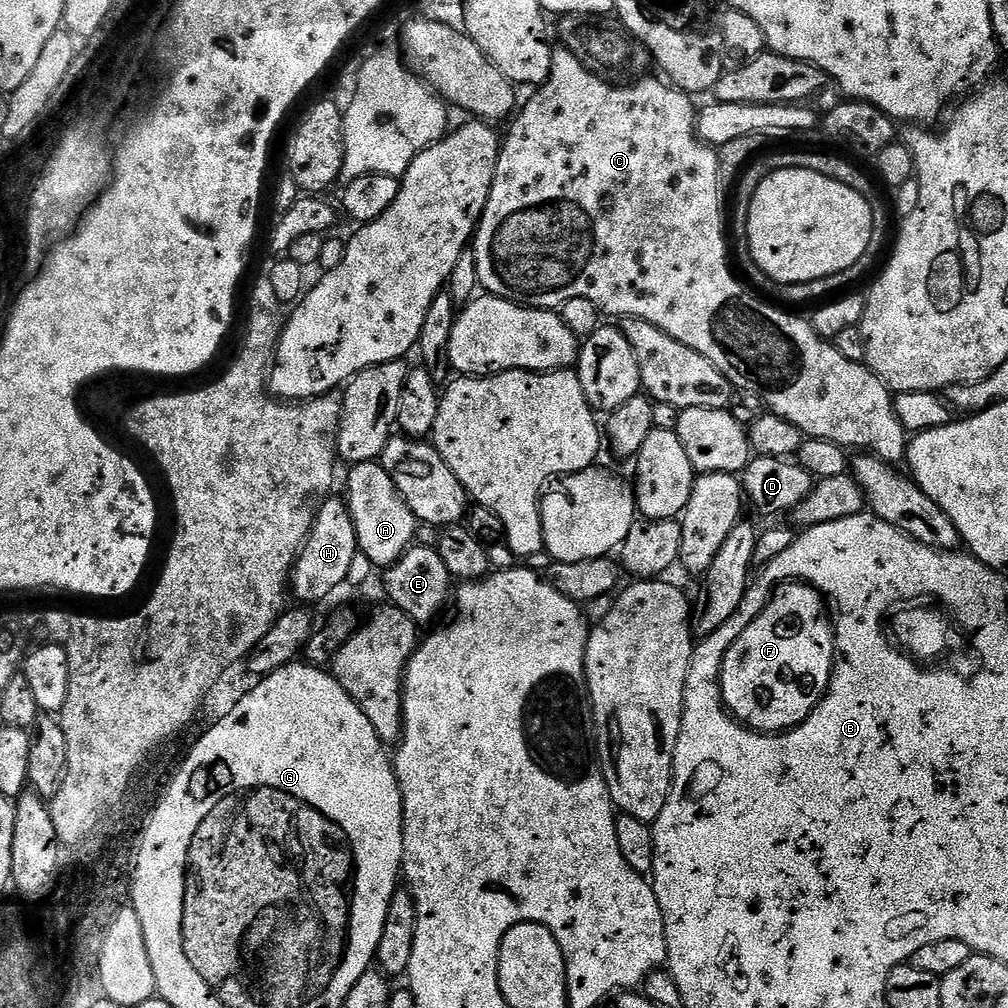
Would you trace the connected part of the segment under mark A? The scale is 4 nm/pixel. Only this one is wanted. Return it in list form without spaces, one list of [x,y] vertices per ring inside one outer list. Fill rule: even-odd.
[[[371,460],[353,464],[347,469],[348,481],[343,495],[350,514],[354,518],[354,530],[358,534],[359,555],[370,558],[373,569],[383,570],[402,558],[402,554],[413,547],[418,529],[416,515],[406,506],[402,494],[394,486],[392,473],[384,469],[383,463]]]

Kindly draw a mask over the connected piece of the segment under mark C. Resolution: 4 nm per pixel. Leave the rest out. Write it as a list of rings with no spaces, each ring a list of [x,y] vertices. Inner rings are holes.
[[[560,46],[553,51],[547,82],[539,85],[533,91],[536,93],[525,104],[523,101],[522,107],[511,121],[512,129],[509,130],[508,136],[506,132],[500,146],[498,166],[494,170],[494,182],[490,186],[490,198],[480,215],[480,223],[476,225],[474,237],[480,288],[485,293],[501,296],[503,300],[523,304],[525,308],[556,310],[560,305],[570,302],[570,298],[590,298],[590,302],[594,302],[594,306],[598,306],[601,313],[608,315],[609,312],[610,315],[616,316],[615,318],[642,318],[650,322],[650,326],[666,330],[670,338],[678,338],[682,346],[698,350],[702,358],[708,359],[732,383],[733,389],[740,391],[741,388],[742,391],[757,396],[768,407],[765,409],[771,415],[786,418],[786,422],[794,422],[794,426],[798,426],[798,430],[804,433],[805,437],[829,440],[840,444],[846,450],[860,448],[856,450],[877,456],[887,464],[899,465],[908,455],[910,436],[905,432],[902,422],[898,422],[893,393],[873,374],[867,363],[859,364],[850,362],[850,358],[842,358],[835,343],[818,335],[807,319],[799,320],[788,313],[791,311],[775,303],[767,304],[766,301],[759,300],[764,299],[759,295],[751,296],[747,292],[749,289],[736,281],[736,276],[728,265],[730,240],[726,235],[726,224],[724,228],[724,208],[720,205],[720,160],[716,157],[719,156],[717,149],[704,143],[696,135],[698,108],[697,105],[692,105],[693,97],[663,79],[648,79],[641,78],[631,84],[610,84],[606,80],[599,80],[593,72],[586,70],[586,66],[582,66],[582,62],[574,58],[569,48]]]

